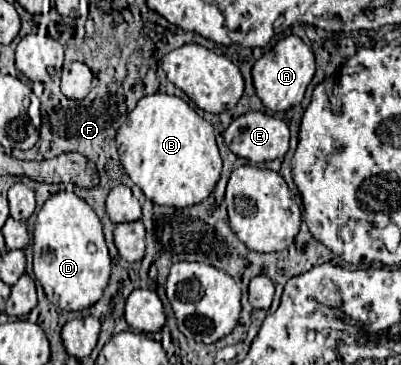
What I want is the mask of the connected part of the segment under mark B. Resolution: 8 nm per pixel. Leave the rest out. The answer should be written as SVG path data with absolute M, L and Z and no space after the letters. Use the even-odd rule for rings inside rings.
M168 93L142 97L118 129L116 145L128 177L156 205L198 205L214 191L220 179L222 159L216 147L214 127L186 101Z

